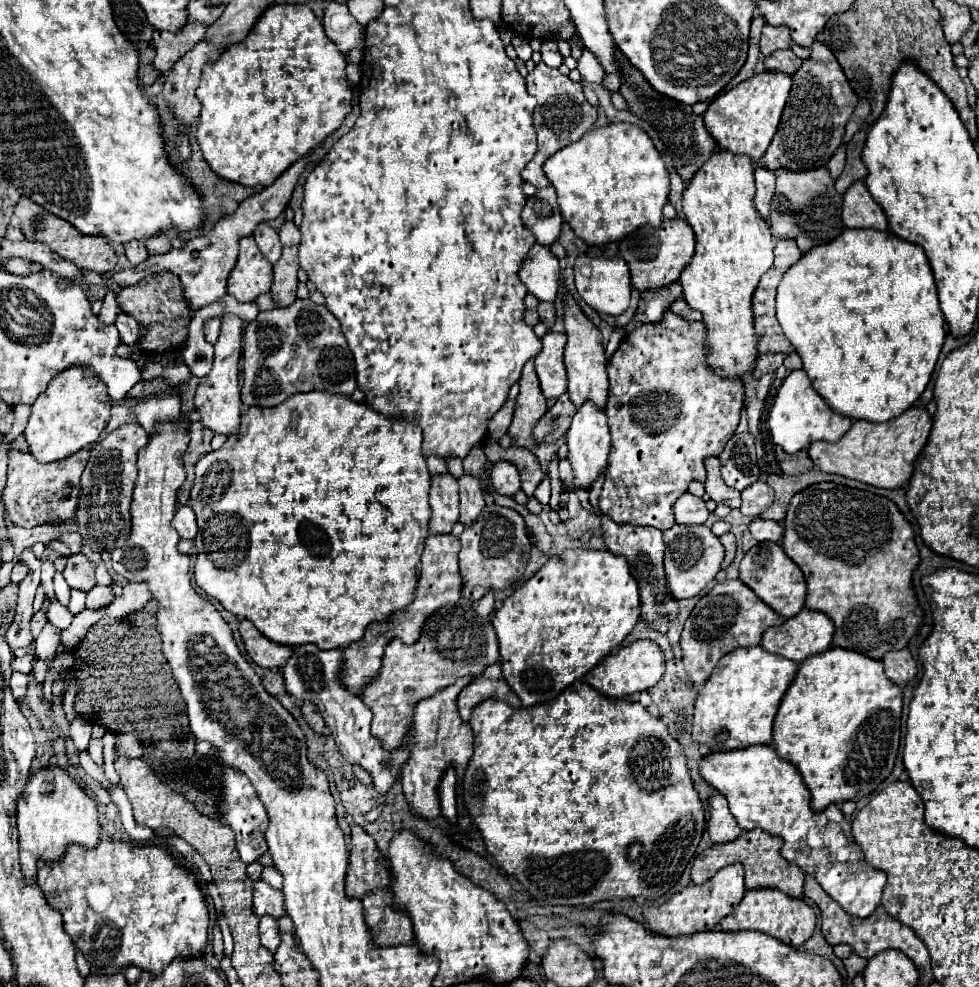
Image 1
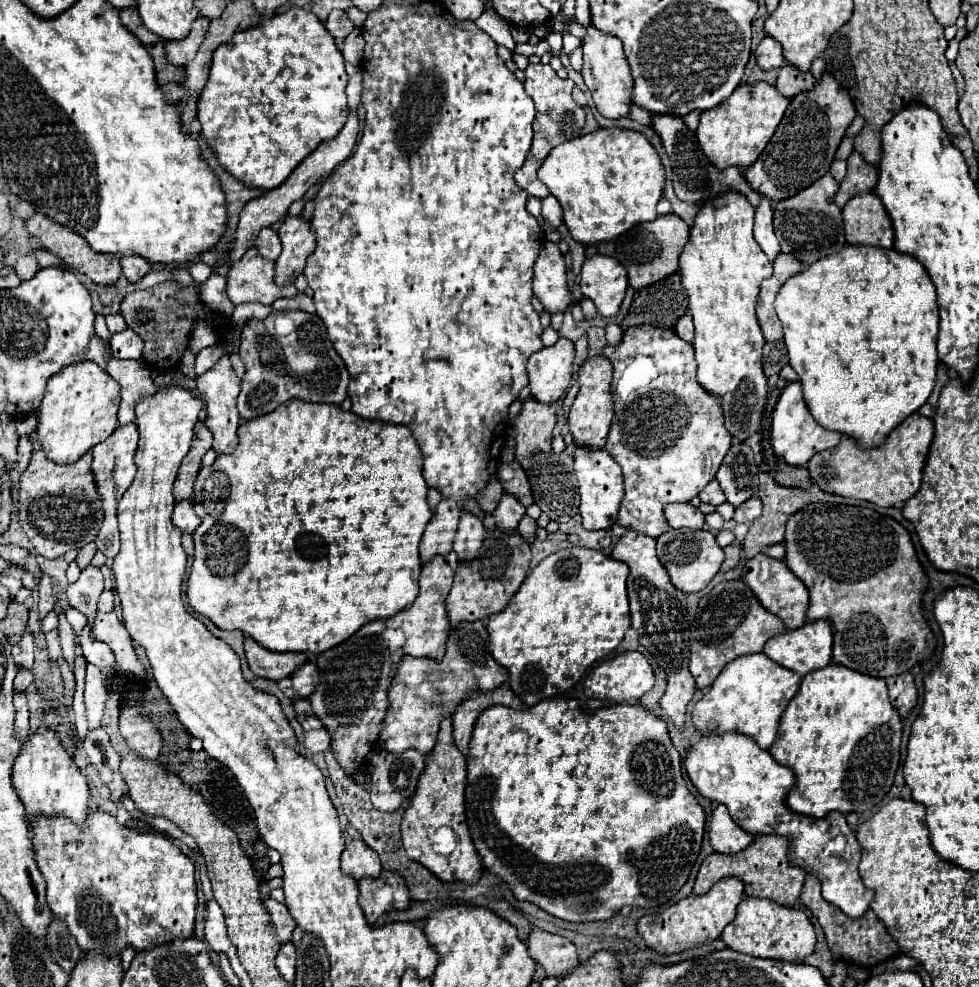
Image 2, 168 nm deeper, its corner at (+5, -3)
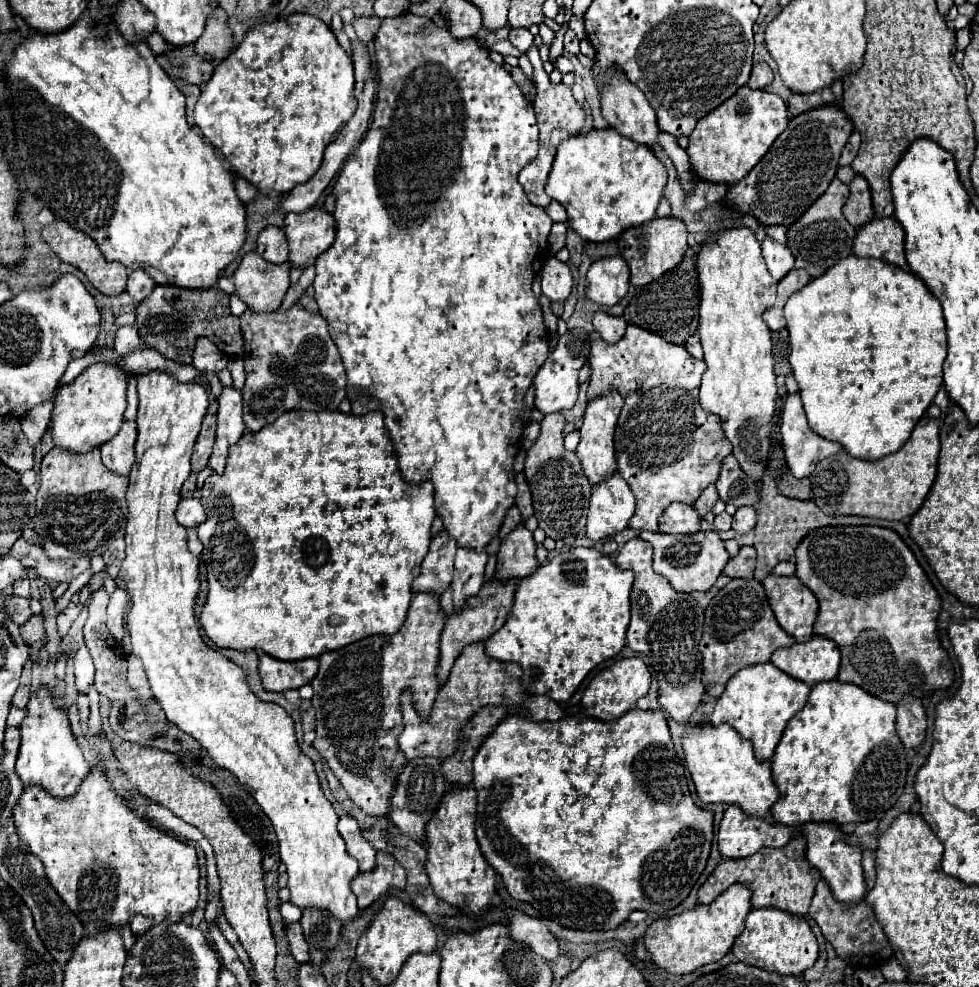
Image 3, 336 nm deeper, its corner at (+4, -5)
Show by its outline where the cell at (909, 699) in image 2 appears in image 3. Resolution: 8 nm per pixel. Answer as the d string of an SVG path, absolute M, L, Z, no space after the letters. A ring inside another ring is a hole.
M904 697L898 705L898 719L896 729L902 745L906 749L918 751L926 739L926 715L924 707L914 697Z

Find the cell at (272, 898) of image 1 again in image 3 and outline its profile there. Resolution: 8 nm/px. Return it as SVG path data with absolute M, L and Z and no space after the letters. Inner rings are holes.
M294 923L294 925L288 925L288 941L290 941L290 949L292 949L292 957L298 961L298 963L310 963L310 953L308 953L308 943L302 935L302 927L300 923Z

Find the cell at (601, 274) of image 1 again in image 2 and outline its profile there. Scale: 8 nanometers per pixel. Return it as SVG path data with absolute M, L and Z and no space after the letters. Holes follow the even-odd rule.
M593 255L583 263L579 287L601 315L615 317L627 291L627 271L613 257Z

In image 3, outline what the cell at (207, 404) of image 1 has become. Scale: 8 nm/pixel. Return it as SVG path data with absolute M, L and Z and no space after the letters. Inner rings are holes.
M224 387L220 399L218 399L218 423L216 423L216 445L212 451L212 457L208 461L208 467L214 473L224 473L228 447L234 445L246 431L242 421L242 393L234 387Z

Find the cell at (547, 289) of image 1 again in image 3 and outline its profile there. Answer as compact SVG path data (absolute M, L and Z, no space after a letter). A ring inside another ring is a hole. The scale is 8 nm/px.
M550 257L542 269L542 293L550 301L564 301L572 291L572 273L566 263Z

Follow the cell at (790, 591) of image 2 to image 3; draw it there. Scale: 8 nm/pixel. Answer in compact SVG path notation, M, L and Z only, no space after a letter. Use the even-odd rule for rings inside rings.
M768 575L762 581L772 611L784 631L798 643L812 639L812 625L818 615L818 599L796 577Z

